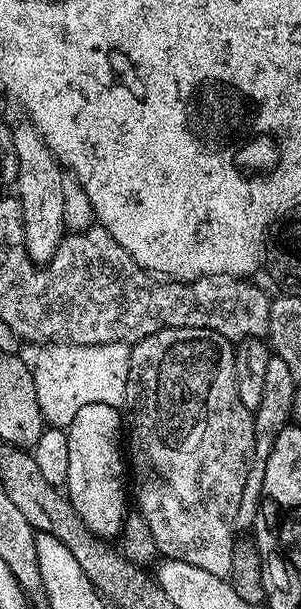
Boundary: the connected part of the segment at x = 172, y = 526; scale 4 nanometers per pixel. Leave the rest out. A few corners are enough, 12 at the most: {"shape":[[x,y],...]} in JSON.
{"shape":[[235,347],[129,351],[133,499],[163,559],[230,576],[253,453]]}

